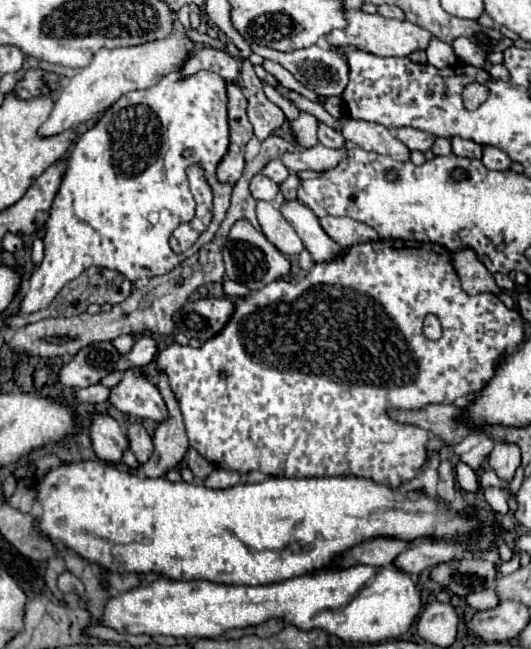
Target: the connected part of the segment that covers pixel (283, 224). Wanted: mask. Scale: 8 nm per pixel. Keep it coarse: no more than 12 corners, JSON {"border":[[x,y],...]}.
{"border":[[257,202],[265,238],[283,254],[303,250],[293,226],[273,202]]}

